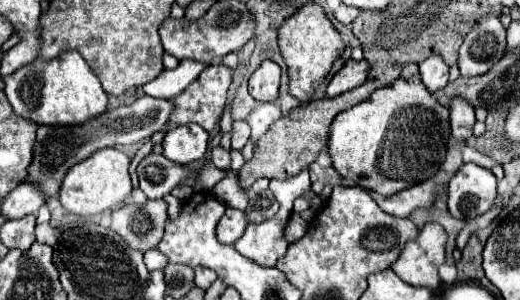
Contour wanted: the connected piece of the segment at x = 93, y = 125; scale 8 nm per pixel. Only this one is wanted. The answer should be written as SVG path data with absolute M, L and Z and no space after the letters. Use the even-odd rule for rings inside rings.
M143 95L135 103L119 109L109 109L103 115L95 117L95 121L87 121L85 125L73 127L39 127L37 141L33 147L33 161L27 169L25 181L35 181L39 189L43 189L43 197L57 197L61 189L61 181L65 173L79 161L93 155L97 149L113 147L119 143L139 143L149 139L153 133L163 131L169 123L169 113L173 113L175 103L167 99L155 99Z

